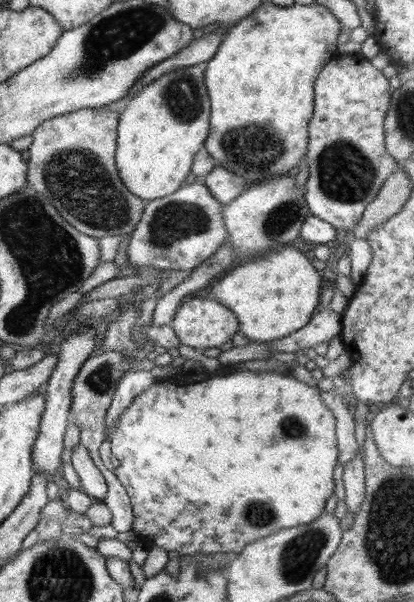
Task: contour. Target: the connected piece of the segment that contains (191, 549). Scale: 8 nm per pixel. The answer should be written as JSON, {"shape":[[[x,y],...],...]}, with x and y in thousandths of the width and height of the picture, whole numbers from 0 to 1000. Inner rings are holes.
{"shape":[[[575,618],[556,625],[502,625],[493,621],[425,621],[403,630],[374,631],[372,638],[345,648],[304,681],[278,709],[258,719],[266,728],[268,751],[285,761],[290,772],[273,781],[314,826],[321,844],[321,880],[333,882],[331,899],[357,909],[382,907],[406,917],[461,922],[548,919],[580,920],[599,900],[618,900],[657,884],[708,874],[742,872],[783,850],[787,831],[807,821],[807,774],[819,756],[812,696],[807,686],[778,668],[768,643],[720,633],[700,620]]]}

